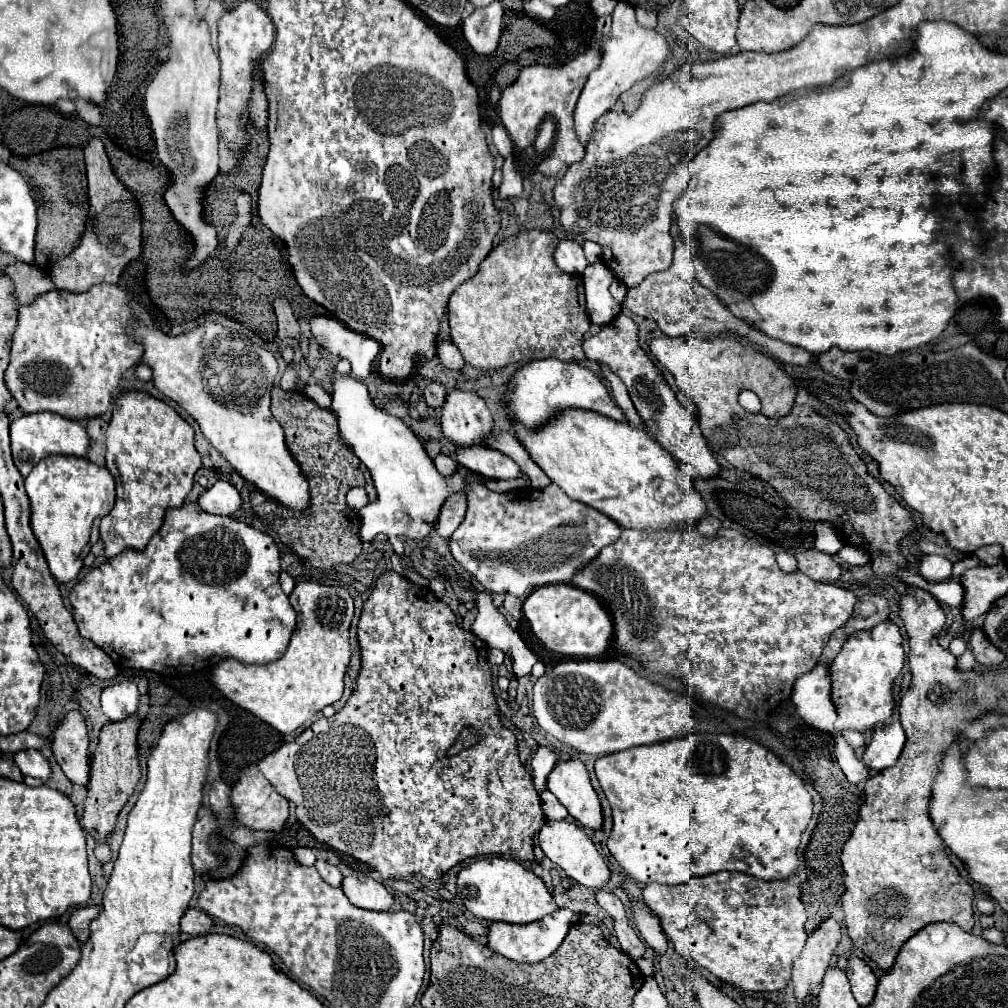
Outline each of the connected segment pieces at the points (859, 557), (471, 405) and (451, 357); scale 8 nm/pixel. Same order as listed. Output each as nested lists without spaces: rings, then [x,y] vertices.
[[[846,544],[836,556],[840,560],[852,564],[852,566],[862,566],[862,564],[866,564],[870,560],[870,554],[864,548],[858,548],[858,546],[852,546],[852,544]]]
[[[452,390],[440,414],[442,432],[454,444],[484,446],[484,436],[492,432],[492,416],[484,400],[472,390]]]
[[[436,338],[436,356],[440,358],[440,362],[450,368],[450,370],[460,370],[464,366],[462,354],[456,350],[456,346],[450,340],[442,340]]]

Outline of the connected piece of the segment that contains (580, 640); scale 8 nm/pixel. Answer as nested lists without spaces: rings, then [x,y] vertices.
[[[550,584],[536,588],[524,602],[524,616],[534,636],[552,652],[578,658],[598,658],[612,646],[614,624],[600,600],[572,584]]]

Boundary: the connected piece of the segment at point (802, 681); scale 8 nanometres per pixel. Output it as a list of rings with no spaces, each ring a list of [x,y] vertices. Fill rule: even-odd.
[[[818,664],[796,680],[790,700],[806,724],[822,732],[834,730],[836,706],[830,698],[830,676],[824,664]]]

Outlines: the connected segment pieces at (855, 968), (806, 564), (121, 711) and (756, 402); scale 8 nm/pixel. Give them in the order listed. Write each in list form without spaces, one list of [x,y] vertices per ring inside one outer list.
[[[858,956],[848,958],[848,968],[846,968],[848,980],[852,984],[852,994],[860,1006],[868,1006],[874,1000],[874,992],[878,986],[878,980],[872,972],[872,968]]]
[[[816,548],[806,550],[796,554],[798,560],[798,568],[808,574],[812,580],[822,580],[822,582],[836,582],[842,574],[842,566],[840,562],[836,562],[836,556],[818,552]]]
[[[130,680],[116,682],[102,690],[102,712],[110,720],[118,722],[138,710],[138,698],[140,694],[134,682]]]
[[[742,390],[740,406],[744,410],[748,410],[748,412],[760,412],[760,398],[754,392],[750,392],[750,390]]]

